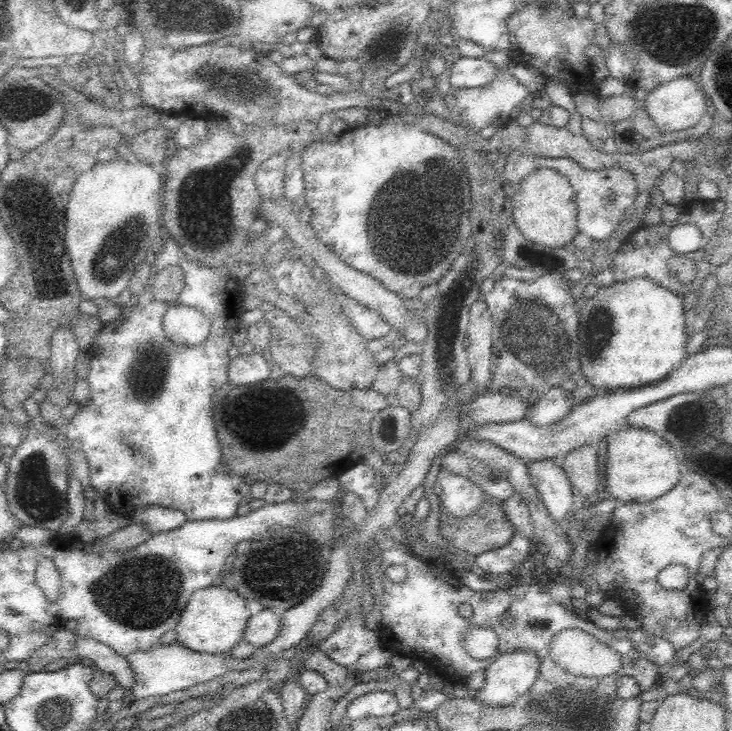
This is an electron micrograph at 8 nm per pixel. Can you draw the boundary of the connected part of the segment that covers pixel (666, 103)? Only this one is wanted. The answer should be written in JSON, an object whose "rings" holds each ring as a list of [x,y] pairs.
{"rings":[[[688,76],[675,78],[674,81],[658,86],[650,91],[642,104],[656,129],[665,136],[674,131],[680,132],[693,128],[707,113],[708,99],[704,95],[704,90]]]}

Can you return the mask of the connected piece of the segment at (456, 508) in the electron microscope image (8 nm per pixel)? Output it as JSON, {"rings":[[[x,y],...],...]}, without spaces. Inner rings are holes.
{"rings":[[[440,467],[436,482],[442,486],[439,495],[441,510],[450,517],[467,517],[486,500],[486,495],[480,486],[476,486],[468,478],[448,471],[446,467]]]}

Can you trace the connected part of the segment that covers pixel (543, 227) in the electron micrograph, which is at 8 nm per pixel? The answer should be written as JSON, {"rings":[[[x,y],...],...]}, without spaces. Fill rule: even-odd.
{"rings":[[[538,170],[520,182],[512,196],[513,224],[534,245],[550,249],[569,246],[579,234],[575,200],[574,189],[566,177],[554,170]]]}

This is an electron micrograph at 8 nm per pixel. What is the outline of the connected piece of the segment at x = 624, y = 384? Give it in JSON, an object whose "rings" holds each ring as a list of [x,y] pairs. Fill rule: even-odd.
{"rings":[[[646,277],[600,287],[580,312],[579,330],[584,344],[579,371],[600,391],[654,385],[690,355],[683,297]]]}

